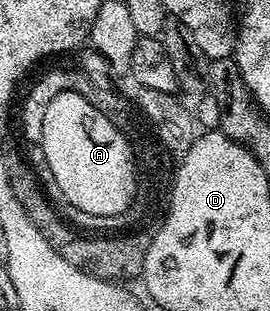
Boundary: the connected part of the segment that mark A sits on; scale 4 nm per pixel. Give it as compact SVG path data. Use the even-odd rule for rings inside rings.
M70 90L51 101L49 108L45 108L41 145L65 200L69 200L73 208L81 208L81 212L113 217L127 212L136 201L136 153L127 136L87 97L86 93Z

